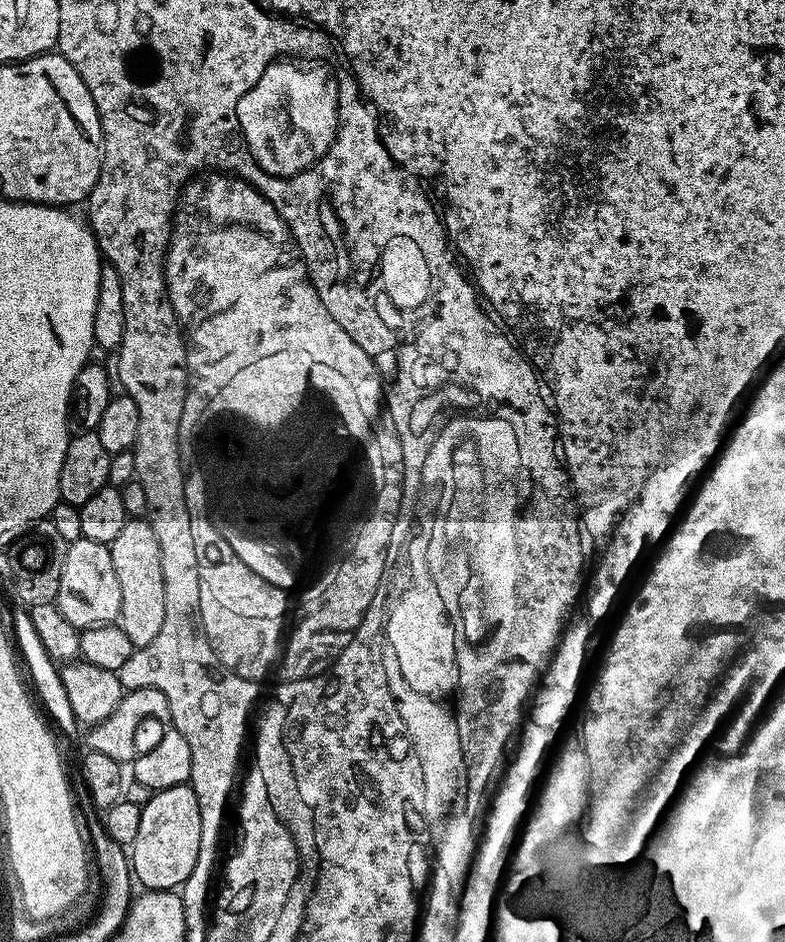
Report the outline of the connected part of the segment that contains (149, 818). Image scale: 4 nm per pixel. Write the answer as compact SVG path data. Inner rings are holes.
M191 783L153 792L140 809L138 834L130 845L130 872L135 883L141 889L153 892L179 889L190 878L190 870L194 870L198 862L201 838L198 798Z

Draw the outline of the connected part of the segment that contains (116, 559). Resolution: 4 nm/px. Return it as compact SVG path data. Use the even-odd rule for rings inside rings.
M130 518L122 526L118 538L108 545L110 562L114 562L114 574L118 578L118 590L122 590L122 606L118 617L118 627L126 638L130 638L133 649L150 646L162 618L166 615L166 590L162 578L162 558L158 550L158 538L144 518Z

